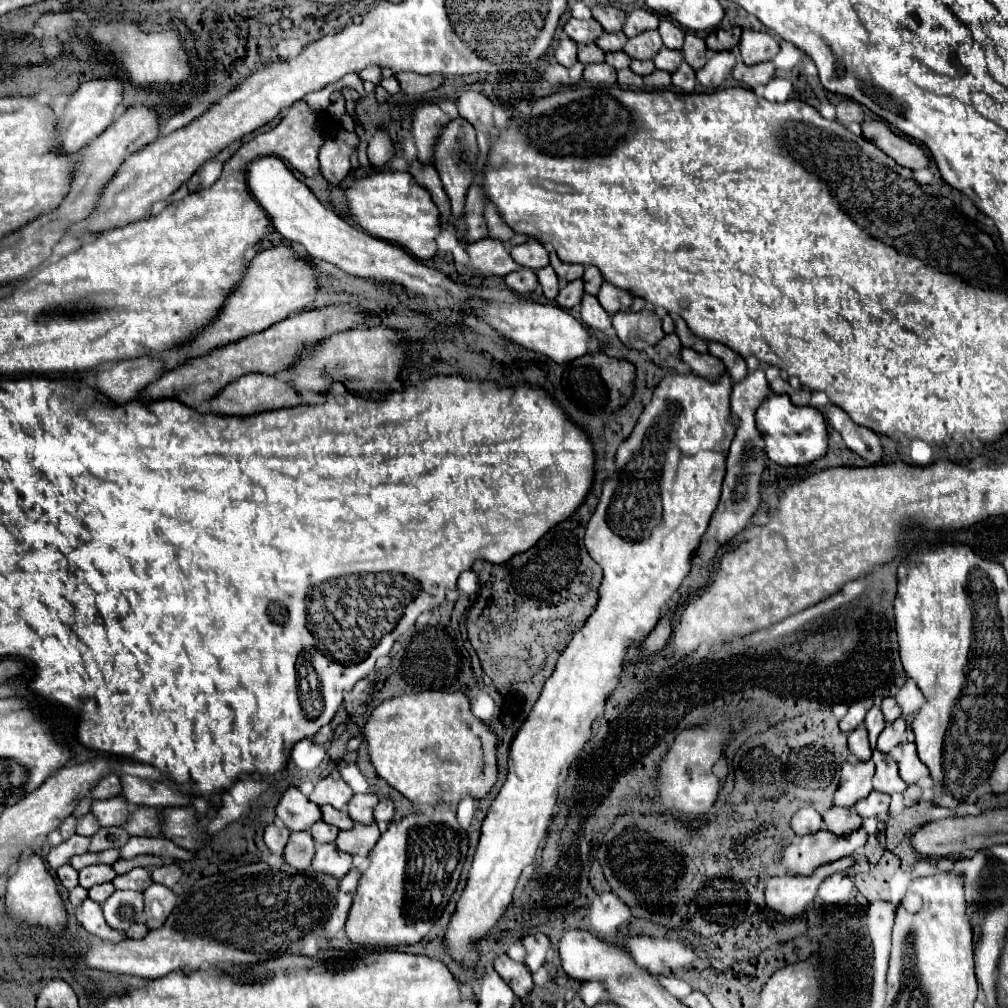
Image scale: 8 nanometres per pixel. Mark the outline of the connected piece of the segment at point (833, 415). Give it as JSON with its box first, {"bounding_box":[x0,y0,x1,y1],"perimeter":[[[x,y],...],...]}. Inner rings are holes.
{"bounding_box":[826,406,884,464],"perimeter":[[[828,406],[826,416],[832,428],[840,432],[844,444],[860,458],[864,458],[868,464],[876,464],[884,458],[884,450],[876,432],[854,424],[852,418],[842,408],[836,408],[836,406]]]}

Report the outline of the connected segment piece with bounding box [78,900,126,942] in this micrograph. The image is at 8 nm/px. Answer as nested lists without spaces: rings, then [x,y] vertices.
[[[84,900],[84,904],[78,908],[78,922],[94,936],[100,936],[102,940],[110,942],[122,942],[126,940],[124,932],[116,932],[108,928],[104,916],[102,916],[102,906],[96,904],[94,900]]]

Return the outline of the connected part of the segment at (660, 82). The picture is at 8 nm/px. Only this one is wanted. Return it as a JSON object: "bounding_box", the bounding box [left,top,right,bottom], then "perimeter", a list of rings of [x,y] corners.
{"bounding_box":[644,70,672,90],"perimeter":[[[656,70],[652,76],[646,76],[644,78],[644,84],[650,90],[670,90],[672,88],[670,74],[668,72],[660,72],[660,70]]]}

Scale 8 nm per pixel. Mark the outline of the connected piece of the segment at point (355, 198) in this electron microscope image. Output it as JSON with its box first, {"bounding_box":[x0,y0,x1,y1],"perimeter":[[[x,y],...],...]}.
{"bounding_box":[346,170,442,260],"perimeter":[[[386,170],[362,176],[346,190],[346,198],[354,222],[358,222],[370,236],[396,244],[418,260],[428,260],[436,254],[434,238],[442,230],[438,208],[432,204],[430,192],[408,172]]]}

